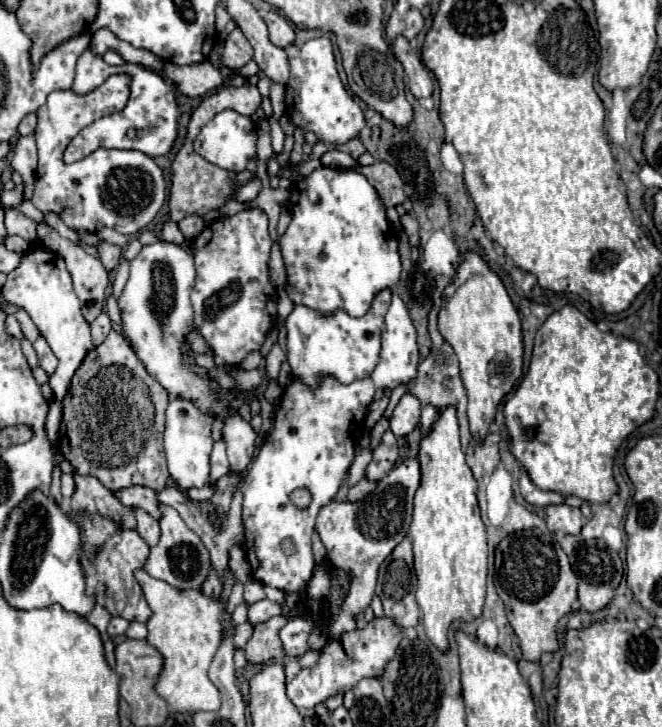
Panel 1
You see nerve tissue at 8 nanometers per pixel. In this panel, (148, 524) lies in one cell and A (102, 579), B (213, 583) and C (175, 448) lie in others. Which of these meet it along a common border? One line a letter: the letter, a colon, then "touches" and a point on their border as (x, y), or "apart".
A: touches (142, 538)
B: apart
C: apart

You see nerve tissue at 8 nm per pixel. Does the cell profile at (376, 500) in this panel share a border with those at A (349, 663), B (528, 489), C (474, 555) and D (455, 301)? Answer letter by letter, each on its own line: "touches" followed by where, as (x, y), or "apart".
A: touches (343, 633)
B: apart
C: touches (414, 495)
D: apart

